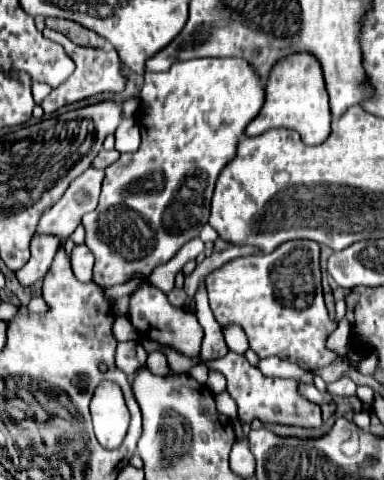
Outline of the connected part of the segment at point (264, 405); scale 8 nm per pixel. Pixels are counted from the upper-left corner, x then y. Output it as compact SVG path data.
M229 351L225 357L209 361L209 369L215 369L227 377L227 391L235 399L239 407L239 419L243 423L251 423L259 419L261 423L281 423L281 425L297 425L297 427L319 427L321 425L321 409L319 405L307 401L299 393L299 383L295 379L275 379L265 377L257 367L251 367L243 355Z

